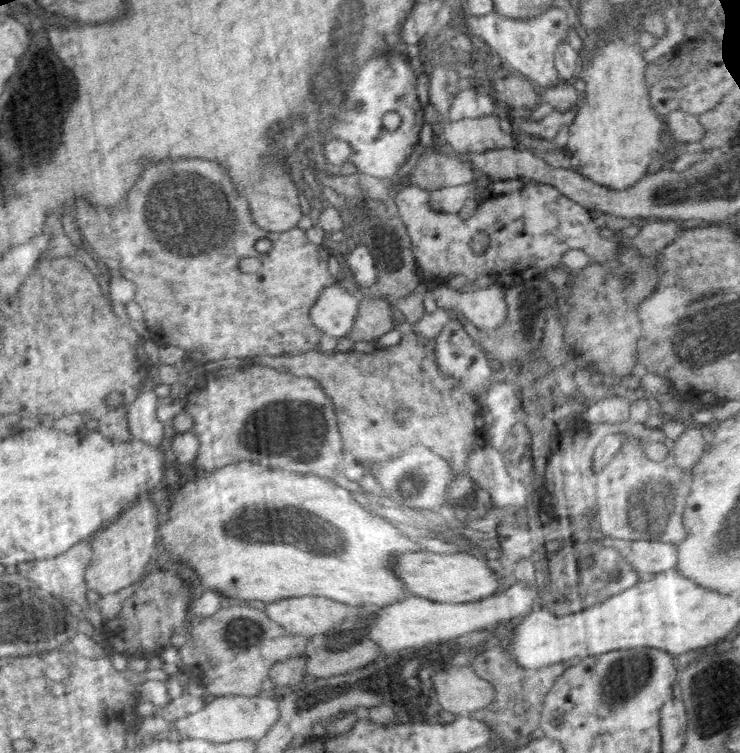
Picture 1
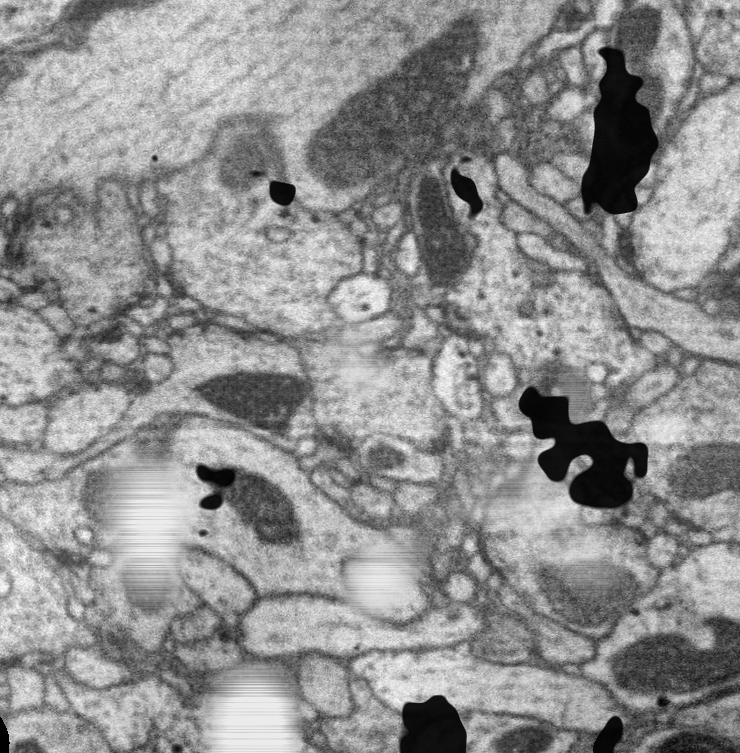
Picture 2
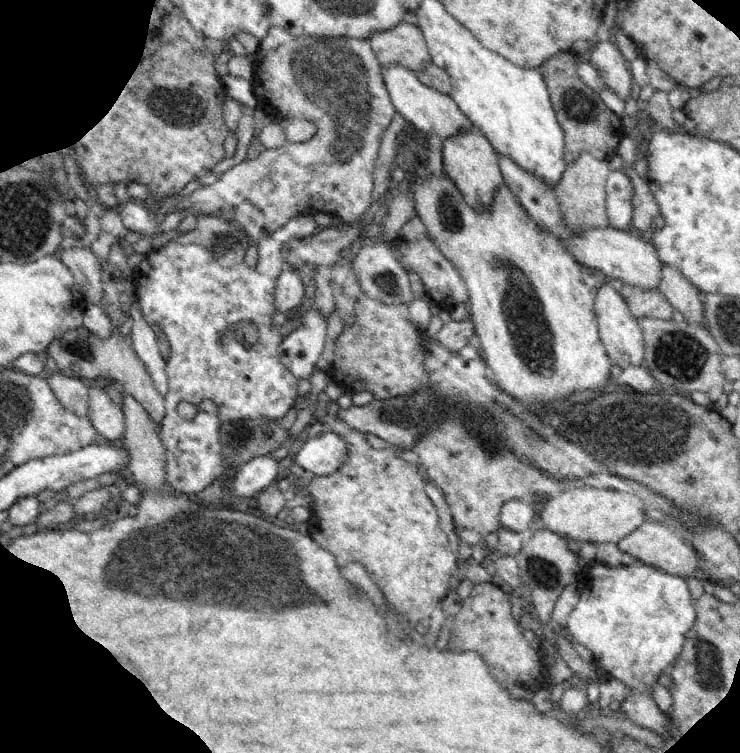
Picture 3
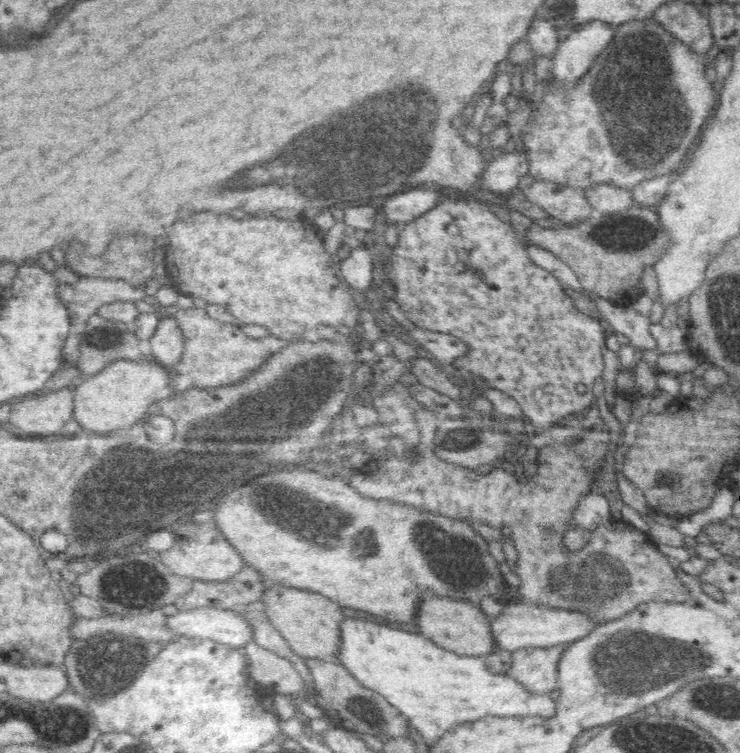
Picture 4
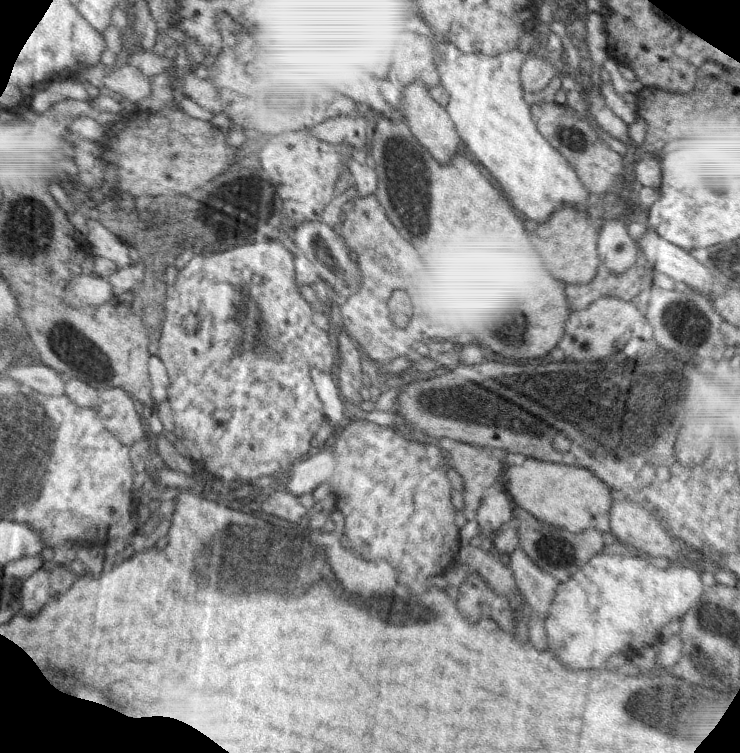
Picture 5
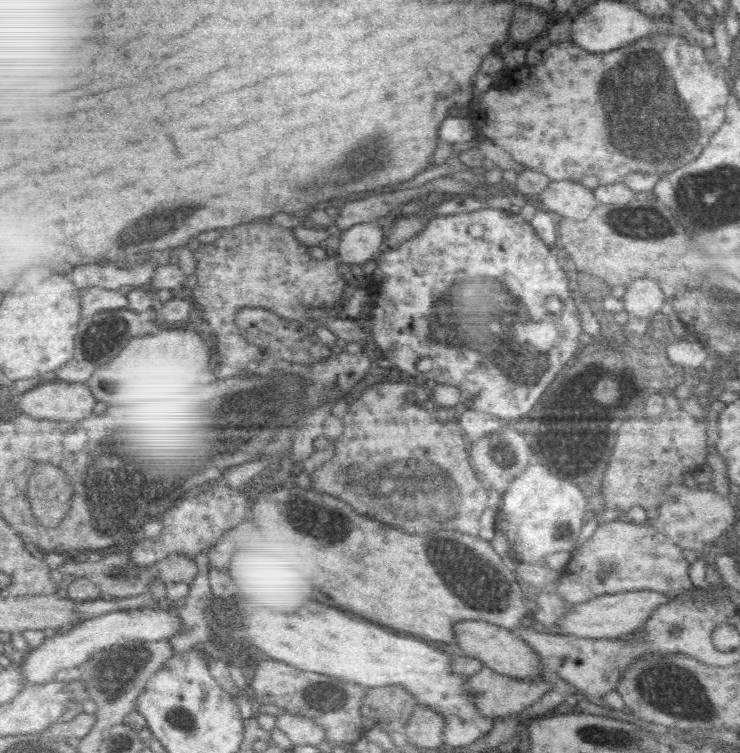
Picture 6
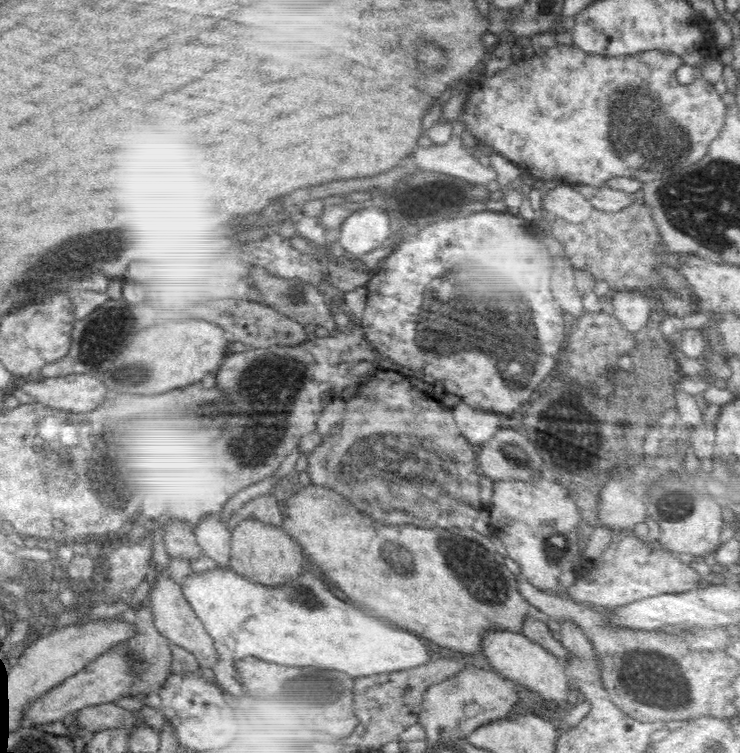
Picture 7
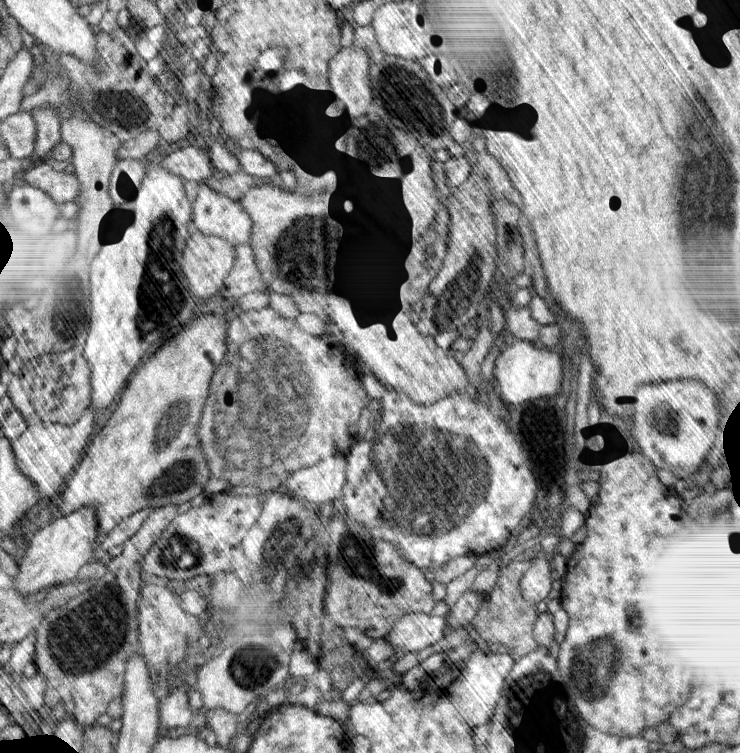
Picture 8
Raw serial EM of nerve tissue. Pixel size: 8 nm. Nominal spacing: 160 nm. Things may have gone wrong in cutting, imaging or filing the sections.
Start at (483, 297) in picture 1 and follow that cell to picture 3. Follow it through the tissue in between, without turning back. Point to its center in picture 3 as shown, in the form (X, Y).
(287, 294)

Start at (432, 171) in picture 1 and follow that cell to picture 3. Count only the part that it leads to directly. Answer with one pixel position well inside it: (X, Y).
(89, 356)

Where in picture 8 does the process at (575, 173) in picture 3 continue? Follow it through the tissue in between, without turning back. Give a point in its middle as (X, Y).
(205, 260)

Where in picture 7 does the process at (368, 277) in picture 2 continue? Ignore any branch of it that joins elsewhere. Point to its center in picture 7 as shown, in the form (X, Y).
(367, 229)

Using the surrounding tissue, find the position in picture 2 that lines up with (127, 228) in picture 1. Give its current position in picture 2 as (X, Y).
(186, 155)

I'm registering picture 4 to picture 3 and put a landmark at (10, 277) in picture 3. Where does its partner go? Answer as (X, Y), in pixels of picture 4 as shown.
(718, 252)

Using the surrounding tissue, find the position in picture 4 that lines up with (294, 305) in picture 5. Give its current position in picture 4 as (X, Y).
(490, 377)

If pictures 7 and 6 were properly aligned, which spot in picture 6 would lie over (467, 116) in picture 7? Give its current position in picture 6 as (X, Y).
(462, 118)

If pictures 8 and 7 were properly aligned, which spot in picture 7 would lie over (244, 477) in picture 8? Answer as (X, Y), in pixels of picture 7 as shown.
(470, 495)

